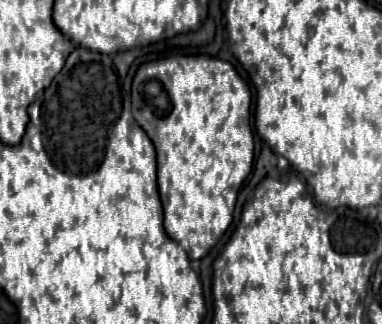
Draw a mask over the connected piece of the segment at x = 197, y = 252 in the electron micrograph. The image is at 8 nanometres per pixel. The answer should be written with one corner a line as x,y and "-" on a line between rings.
175,55
175,57
161,59
161,61
145,63
139,67
139,71
133,79
131,101
133,101
133,117
135,117
137,125
149,135
149,139
153,141
153,145
157,149
157,185
159,185
159,195
161,195
161,203
163,203
163,211
165,211
165,231
173,241
183,245
183,249
189,253
191,259
199,261
215,245
217,235
225,233
227,227
231,225
237,193
239,193
243,181
247,179
247,175
251,173
251,167
253,167
253,129
249,85
239,77
239,73
233,69
233,65
229,65
225,61
205,57
205,55
191,55
191,57

